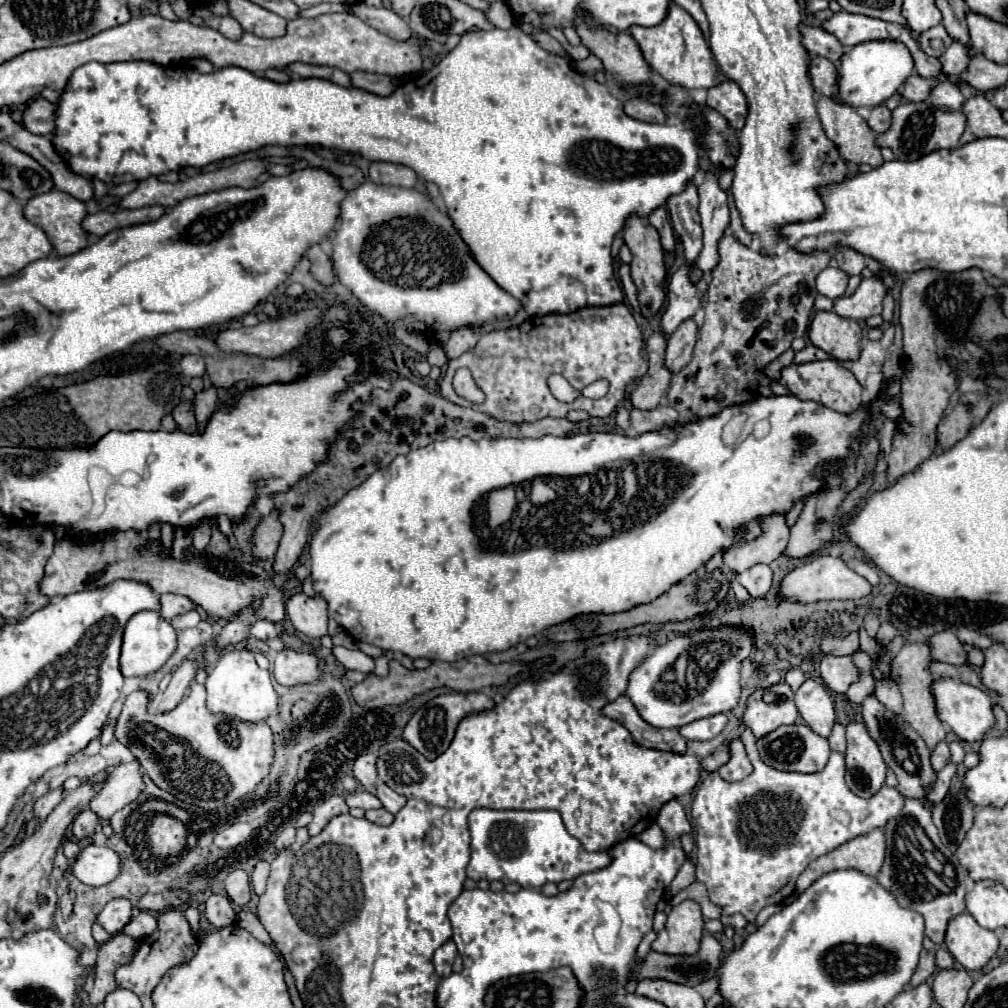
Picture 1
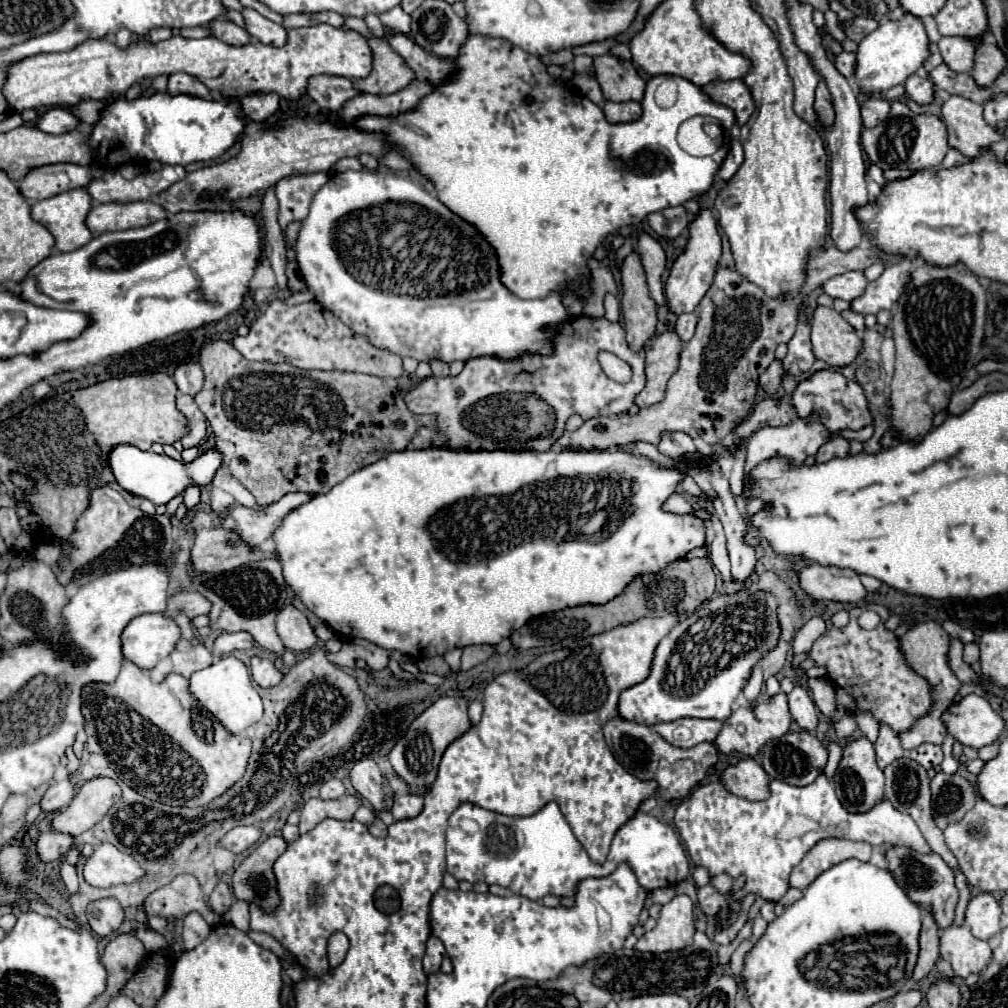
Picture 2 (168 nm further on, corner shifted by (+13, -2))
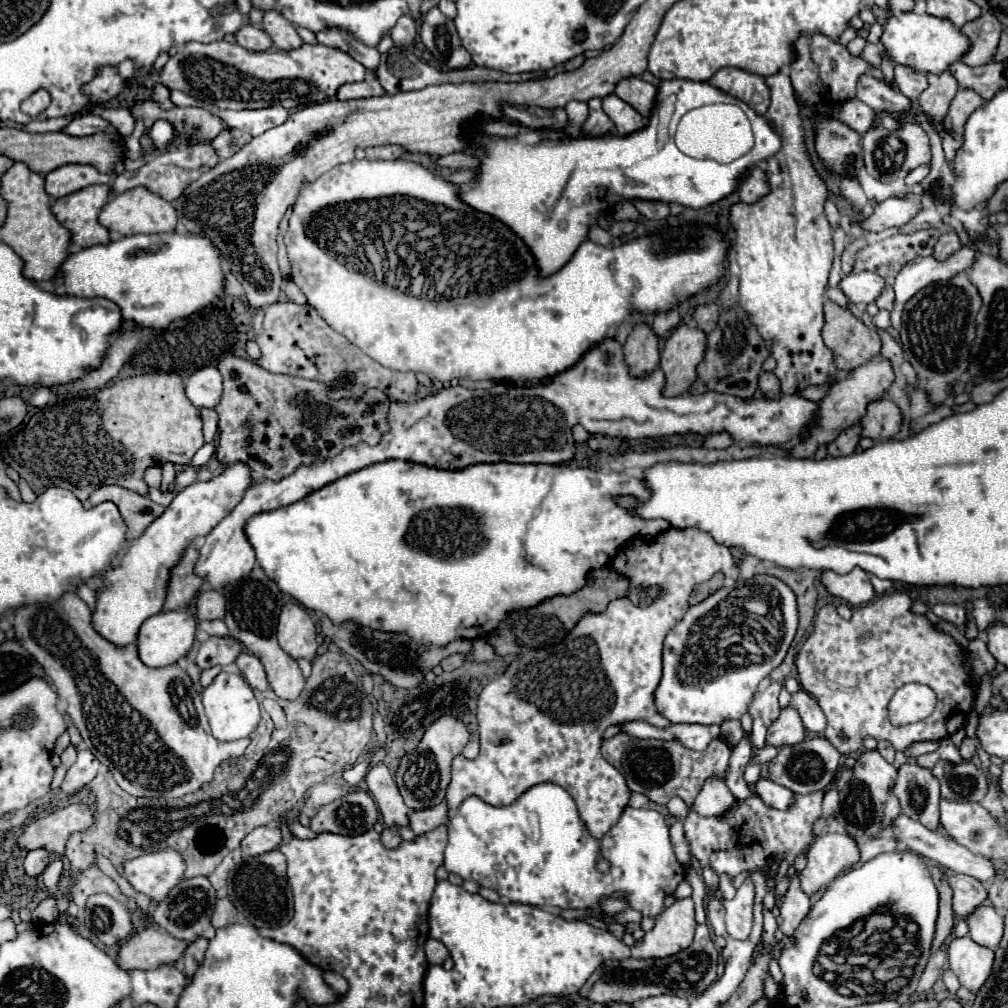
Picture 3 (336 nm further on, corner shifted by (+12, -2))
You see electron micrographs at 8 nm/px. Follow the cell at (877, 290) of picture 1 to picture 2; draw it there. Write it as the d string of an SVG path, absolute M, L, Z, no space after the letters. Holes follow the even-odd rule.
M907 258L885 268L885 272L875 282L869 282L865 294L851 302L851 310L859 314L877 314L879 310L893 308L903 294L903 288L907 288L911 280L909 270L911 260Z

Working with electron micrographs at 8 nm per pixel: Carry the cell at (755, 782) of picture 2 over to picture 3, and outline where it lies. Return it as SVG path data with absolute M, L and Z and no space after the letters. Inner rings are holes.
M760 778L756 784L750 784L750 790L752 790L752 794L760 796L760 800L766 806L780 808L780 810L788 808L788 804L792 804L792 796L794 796L792 790L776 784L776 782L768 780L768 778Z

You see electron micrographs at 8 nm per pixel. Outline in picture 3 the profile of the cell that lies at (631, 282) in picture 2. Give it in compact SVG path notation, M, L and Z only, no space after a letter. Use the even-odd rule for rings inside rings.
M640 322L634 326L630 332L626 344L624 344L624 356L630 372L634 376L644 376L652 372L658 366L658 338L654 330L646 324Z

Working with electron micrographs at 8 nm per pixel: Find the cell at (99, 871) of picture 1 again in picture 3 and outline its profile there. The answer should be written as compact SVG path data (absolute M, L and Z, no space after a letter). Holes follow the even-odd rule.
M166 848L124 862L124 876L136 892L160 902L182 880L184 868L186 864L180 854L172 848Z

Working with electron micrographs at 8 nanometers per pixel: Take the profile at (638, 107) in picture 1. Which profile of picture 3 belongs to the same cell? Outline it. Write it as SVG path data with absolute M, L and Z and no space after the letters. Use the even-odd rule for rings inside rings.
M616 94L604 96L602 98L602 108L610 116L610 120L614 122L616 134L620 134L620 136L632 134L632 132L636 132L636 130L640 130L640 128L644 128L648 124L646 116L636 112L630 104L620 100Z

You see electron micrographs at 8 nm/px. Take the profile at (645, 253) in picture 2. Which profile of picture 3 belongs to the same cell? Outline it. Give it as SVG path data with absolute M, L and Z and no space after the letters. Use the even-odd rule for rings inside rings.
M674 308L672 310L666 310L666 312L656 312L654 322L652 322L652 328L654 328L654 332L658 336L662 336L664 332L676 328L678 326L678 320L680 320L680 316L678 316L678 312Z

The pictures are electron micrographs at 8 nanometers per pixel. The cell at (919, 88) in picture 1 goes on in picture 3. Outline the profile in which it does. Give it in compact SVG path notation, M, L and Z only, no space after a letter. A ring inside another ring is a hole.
M984 12L980 18L964 24L962 34L970 40L970 48L962 54L960 62L968 66L988 64L992 60L992 54L996 52L1000 32L1000 22L990 12Z

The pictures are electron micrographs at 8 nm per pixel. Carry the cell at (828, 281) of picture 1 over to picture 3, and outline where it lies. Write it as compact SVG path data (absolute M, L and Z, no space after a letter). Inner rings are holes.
M858 272L858 274L846 274L840 280L840 290L846 294L846 298L854 304L868 304L874 302L884 286L884 278L876 276L872 272Z

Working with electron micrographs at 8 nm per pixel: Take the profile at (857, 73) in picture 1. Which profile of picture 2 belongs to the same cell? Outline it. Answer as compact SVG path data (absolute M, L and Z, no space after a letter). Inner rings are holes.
M905 12L899 18L881 22L877 30L867 34L859 42L855 80L859 82L863 92L869 92L869 94L883 92L891 86L903 84L911 74L915 74L927 62L929 56L931 56L929 36L925 32L923 20Z

